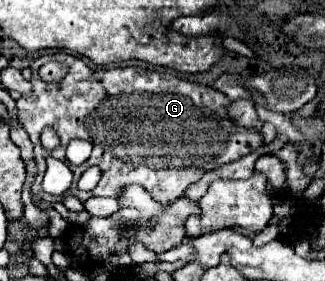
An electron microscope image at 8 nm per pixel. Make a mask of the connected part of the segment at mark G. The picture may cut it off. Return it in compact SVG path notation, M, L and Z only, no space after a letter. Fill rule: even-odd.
M63 52L33 60L31 70L33 90L17 100L17 112L35 146L37 174L29 190L31 198L39 198L51 206L55 202L63 202L67 196L77 196L81 202L93 196L121 196L123 188L129 184L141 184L157 202L171 204L181 198L181 192L189 184L197 182L205 172L227 162L235 162L263 144L263 136L259 132L241 128L229 120L225 106L231 100L227 96L209 86L181 80L169 72L155 72L139 66L93 70L81 58ZM50 60L69 66L69 74L57 84L47 84L37 76L39 66ZM111 90L117 90L117 96L111 96ZM45 126L53 126L61 140L61 146L53 152L43 150L39 142ZM73 138L89 140L93 144L93 154L87 164L69 164L75 178L65 196L49 196L41 188L45 158L53 154L53 158L65 162L65 148ZM95 164L101 168L103 176L95 190L81 192L77 188L79 176Z

